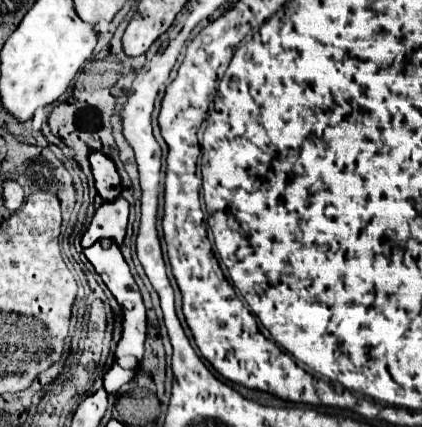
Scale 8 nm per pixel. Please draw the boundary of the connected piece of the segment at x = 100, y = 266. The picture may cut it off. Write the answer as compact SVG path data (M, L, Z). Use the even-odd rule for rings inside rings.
M91 245L85 249L85 257L91 261L91 265L95 267L95 271L99 273L99 277L103 279L103 283L107 285L107 289L113 293L113 297L117 299L117 303L123 309L123 331L121 331L121 339L117 343L115 349L115 363L111 365L111 369L105 373L103 377L103 387L107 393L117 393L121 385L125 385L127 381L133 379L133 371L137 369L137 363L143 359L143 347L145 347L145 307L141 301L141 293L133 281L133 275L129 273L129 265L125 263L121 251L117 245L109 245L109 247L101 247Z

